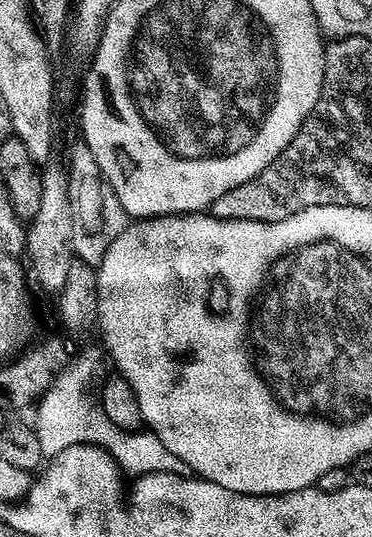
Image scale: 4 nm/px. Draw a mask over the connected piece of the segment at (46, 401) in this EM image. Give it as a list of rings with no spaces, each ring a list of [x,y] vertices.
[[[100,346],[81,350],[79,356],[72,356],[66,362],[55,381],[38,400],[33,423],[43,455],[52,457],[63,453],[63,449],[71,449],[71,445],[89,443],[92,447],[102,447],[116,461],[118,468],[129,477],[151,473],[188,476],[189,466],[179,461],[179,457],[175,457],[175,453],[171,453],[171,449],[167,449],[167,445],[163,445],[163,441],[159,441],[159,437],[152,431],[124,431],[107,417],[97,390],[107,373],[103,361],[105,362],[105,354]]]

